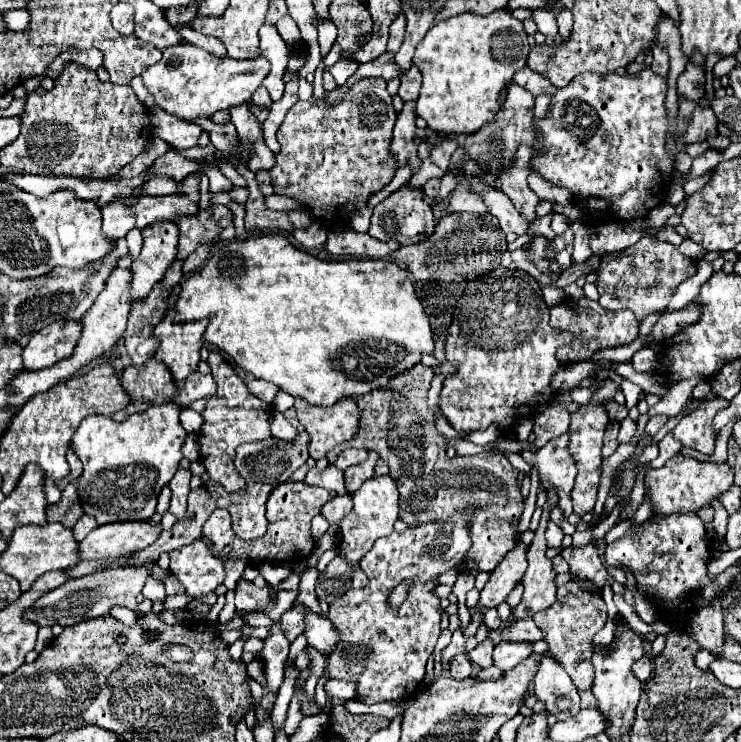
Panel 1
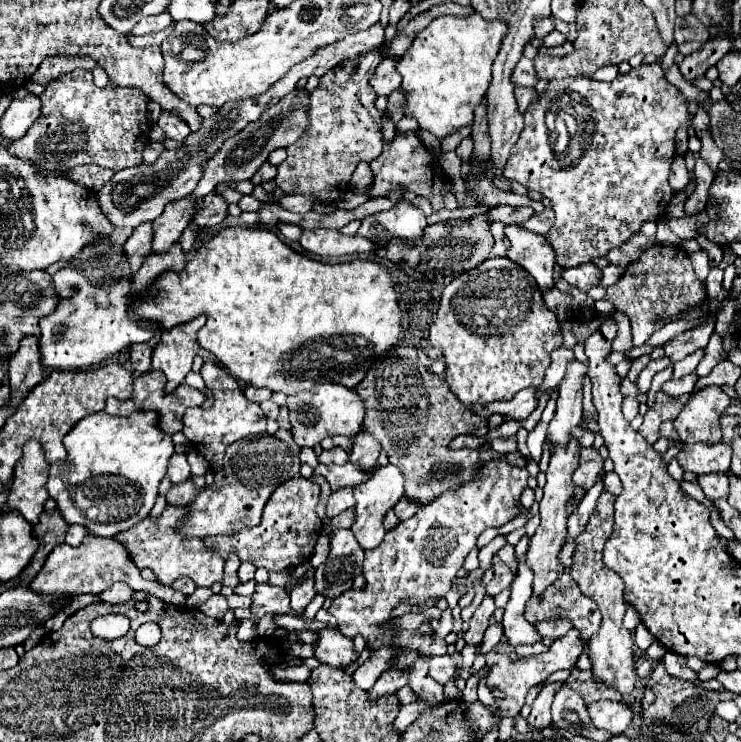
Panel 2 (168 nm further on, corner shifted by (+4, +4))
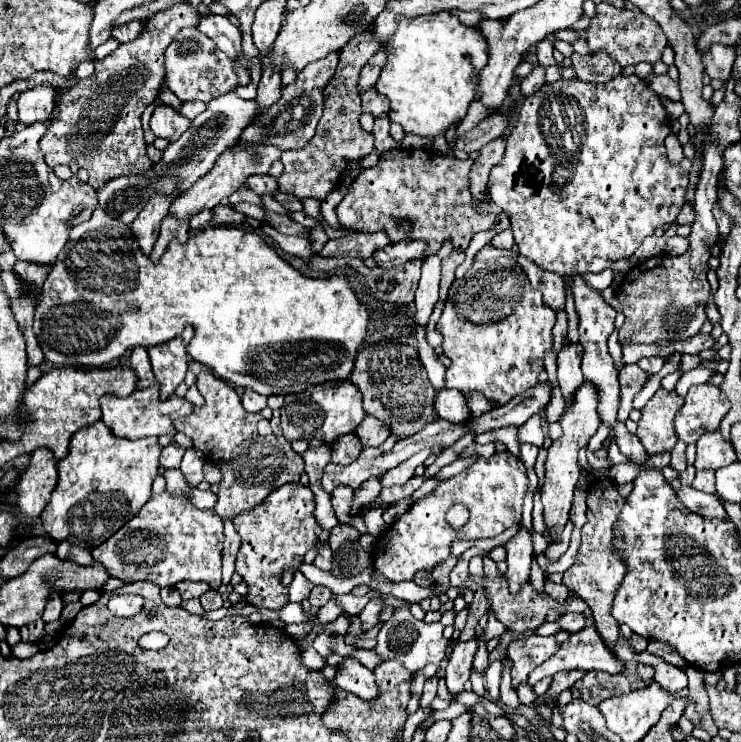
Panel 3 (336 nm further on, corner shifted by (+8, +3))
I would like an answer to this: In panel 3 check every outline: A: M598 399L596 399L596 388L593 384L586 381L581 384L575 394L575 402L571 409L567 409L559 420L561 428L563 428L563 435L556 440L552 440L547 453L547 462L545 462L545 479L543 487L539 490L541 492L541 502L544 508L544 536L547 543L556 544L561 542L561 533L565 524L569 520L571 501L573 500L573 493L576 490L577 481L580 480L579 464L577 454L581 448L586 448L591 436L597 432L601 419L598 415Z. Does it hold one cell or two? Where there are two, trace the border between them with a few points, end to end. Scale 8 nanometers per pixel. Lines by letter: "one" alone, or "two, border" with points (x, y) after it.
A: one

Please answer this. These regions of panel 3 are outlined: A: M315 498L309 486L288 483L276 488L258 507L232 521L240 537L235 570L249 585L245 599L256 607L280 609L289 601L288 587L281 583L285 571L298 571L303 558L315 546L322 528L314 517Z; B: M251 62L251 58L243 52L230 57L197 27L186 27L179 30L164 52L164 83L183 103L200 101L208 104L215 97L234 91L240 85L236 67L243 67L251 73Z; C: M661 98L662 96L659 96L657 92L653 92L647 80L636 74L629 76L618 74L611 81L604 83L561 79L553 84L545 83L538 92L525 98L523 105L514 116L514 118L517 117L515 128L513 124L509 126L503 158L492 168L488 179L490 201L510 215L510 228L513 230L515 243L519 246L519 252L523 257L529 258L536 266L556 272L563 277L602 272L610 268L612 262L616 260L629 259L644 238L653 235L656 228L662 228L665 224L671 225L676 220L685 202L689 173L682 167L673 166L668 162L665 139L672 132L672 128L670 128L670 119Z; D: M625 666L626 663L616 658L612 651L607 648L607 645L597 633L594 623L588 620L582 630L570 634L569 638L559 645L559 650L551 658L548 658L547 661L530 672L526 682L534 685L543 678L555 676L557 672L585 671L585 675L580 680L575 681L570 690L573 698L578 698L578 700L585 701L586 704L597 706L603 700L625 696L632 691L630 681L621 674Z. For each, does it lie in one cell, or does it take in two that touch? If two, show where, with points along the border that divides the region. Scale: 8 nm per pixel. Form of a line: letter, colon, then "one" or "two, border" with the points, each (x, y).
A: one
B: one
C: one
D: two, border (586, 673), (591, 669), (608, 673), (620, 673)

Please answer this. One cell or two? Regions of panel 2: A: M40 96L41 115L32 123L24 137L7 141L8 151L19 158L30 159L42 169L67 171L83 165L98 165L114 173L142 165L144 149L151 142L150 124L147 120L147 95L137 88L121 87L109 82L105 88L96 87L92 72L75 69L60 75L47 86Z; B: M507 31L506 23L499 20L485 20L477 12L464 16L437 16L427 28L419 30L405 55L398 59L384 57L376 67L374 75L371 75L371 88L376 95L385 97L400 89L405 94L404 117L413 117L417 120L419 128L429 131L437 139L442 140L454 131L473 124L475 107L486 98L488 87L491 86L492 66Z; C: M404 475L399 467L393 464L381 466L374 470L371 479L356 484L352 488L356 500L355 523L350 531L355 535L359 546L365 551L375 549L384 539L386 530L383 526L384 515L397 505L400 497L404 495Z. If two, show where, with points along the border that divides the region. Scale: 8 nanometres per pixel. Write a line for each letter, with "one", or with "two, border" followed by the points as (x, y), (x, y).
A: one
B: two, border (397, 59), (394, 68), (401, 79), (399, 88)
C: one

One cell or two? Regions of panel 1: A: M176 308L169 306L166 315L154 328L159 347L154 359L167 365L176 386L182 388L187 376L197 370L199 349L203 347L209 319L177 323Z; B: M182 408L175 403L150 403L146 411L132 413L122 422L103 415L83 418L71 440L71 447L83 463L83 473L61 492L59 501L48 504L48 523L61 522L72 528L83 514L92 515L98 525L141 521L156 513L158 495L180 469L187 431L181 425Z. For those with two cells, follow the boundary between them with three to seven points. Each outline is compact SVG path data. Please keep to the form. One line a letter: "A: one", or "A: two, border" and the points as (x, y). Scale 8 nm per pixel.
A: one
B: two, border (78, 479), (77, 493), (84, 513)

